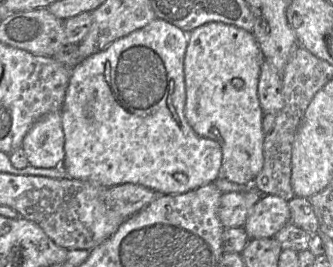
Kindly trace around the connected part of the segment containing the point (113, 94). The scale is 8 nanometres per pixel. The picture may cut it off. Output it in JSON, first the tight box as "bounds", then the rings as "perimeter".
{"bounds":[61,18,222,195],"perimeter":[[[155,18],[145,27],[114,41],[102,51],[90,55],[72,68],[61,108],[65,152],[61,167],[68,177],[97,183],[107,188],[119,184],[132,183],[147,187],[159,195],[167,195],[186,193],[206,184],[213,183],[221,176],[222,150],[220,144],[212,139],[197,135],[185,117],[184,57],[187,44],[187,33],[163,19]]]}

